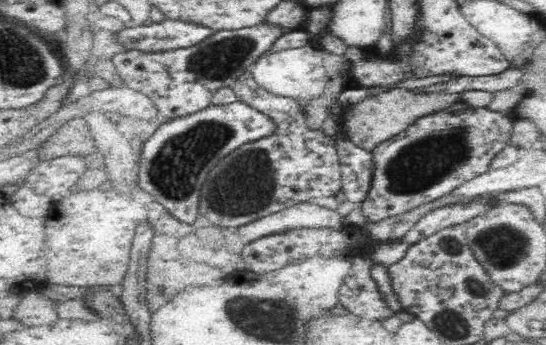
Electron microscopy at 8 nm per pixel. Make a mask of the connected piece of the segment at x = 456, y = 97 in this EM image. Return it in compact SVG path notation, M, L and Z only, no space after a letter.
M412 85L396 86L391 91L381 92L365 98L361 103L346 107L342 117L345 117L345 126L349 140L355 146L371 151L380 143L396 136L412 126L419 118L452 108L461 101L461 94L450 94L440 91L439 93L416 93Z

